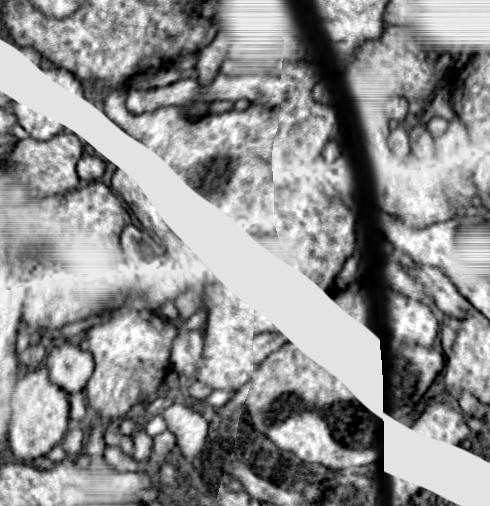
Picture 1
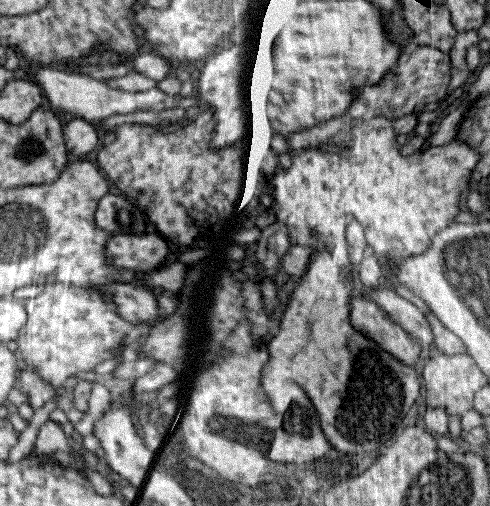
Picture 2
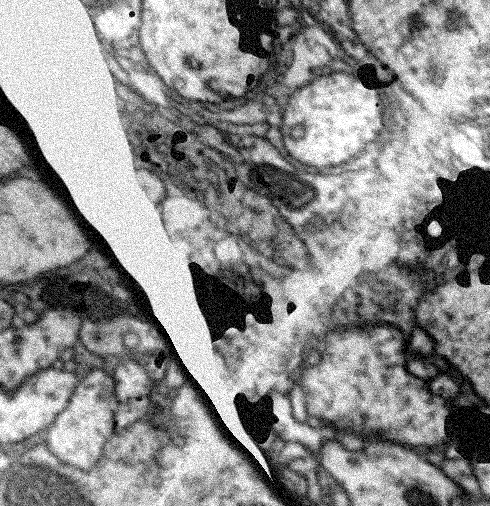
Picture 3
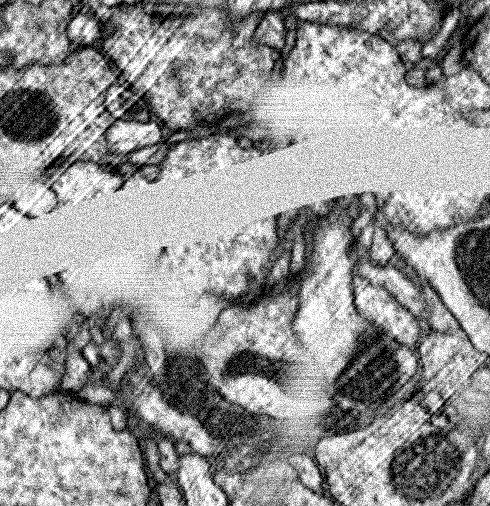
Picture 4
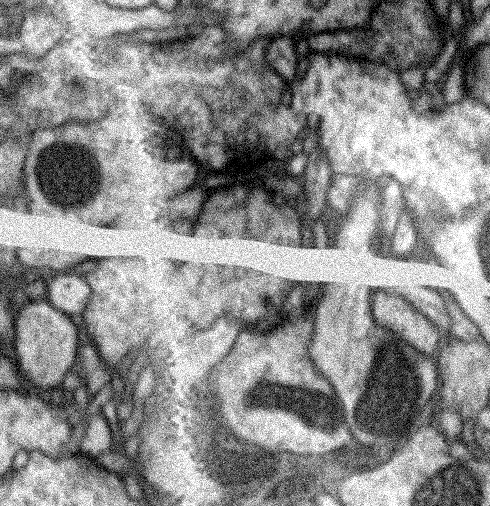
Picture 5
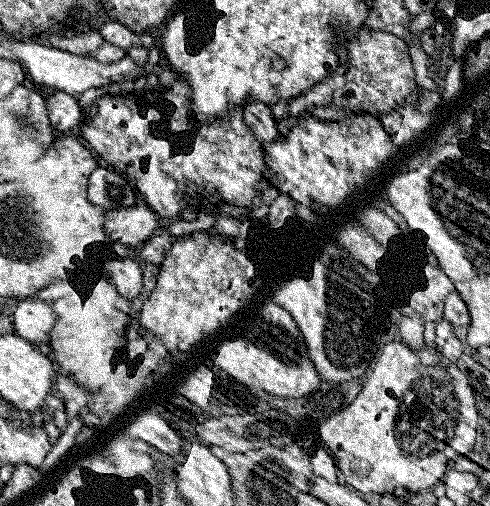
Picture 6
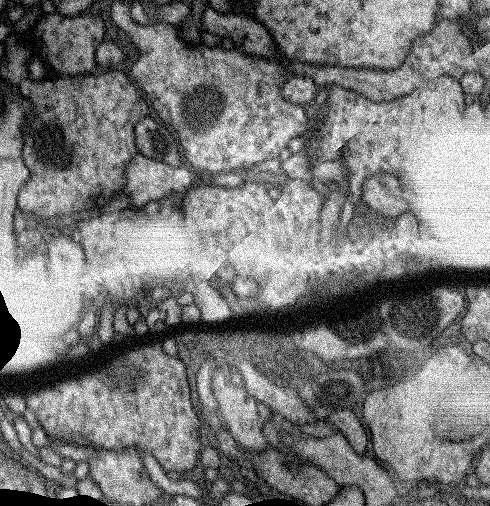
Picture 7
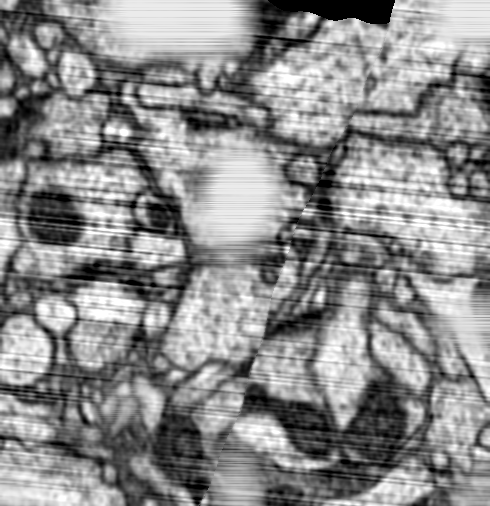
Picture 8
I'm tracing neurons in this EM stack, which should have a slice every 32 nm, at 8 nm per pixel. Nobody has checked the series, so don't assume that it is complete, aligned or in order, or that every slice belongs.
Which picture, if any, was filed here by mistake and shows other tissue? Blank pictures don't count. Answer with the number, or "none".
3

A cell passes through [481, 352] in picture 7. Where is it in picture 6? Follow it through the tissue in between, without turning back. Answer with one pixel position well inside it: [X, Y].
[411, 327]

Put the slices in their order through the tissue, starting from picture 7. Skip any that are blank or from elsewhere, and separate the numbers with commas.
7, 1, 8, 4, 5, 2, 6

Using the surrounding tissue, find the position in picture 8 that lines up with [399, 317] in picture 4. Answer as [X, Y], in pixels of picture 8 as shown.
[413, 362]

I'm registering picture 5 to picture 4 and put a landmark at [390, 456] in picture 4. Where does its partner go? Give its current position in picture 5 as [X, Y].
[410, 494]

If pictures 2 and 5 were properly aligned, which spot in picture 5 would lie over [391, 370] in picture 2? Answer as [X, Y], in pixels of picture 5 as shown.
[410, 359]

